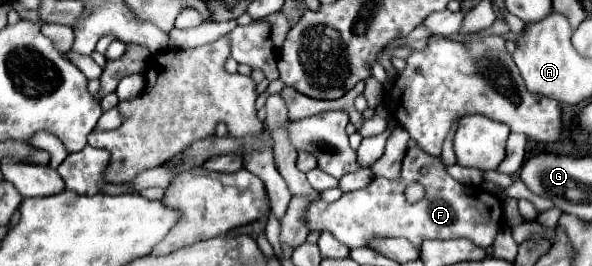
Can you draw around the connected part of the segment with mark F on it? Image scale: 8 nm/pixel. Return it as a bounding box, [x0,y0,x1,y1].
[304,147,502,249]

